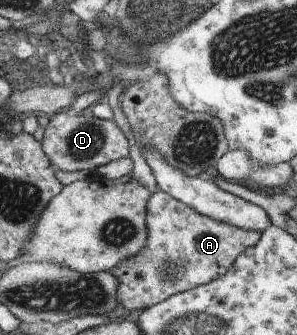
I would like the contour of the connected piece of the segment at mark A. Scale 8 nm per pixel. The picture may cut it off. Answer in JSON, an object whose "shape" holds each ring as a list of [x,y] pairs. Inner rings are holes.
{"shape":[[[159,190],[147,202],[145,226],[145,248],[110,271],[119,282],[115,300],[119,302],[119,307],[129,310],[132,317],[173,298],[173,295],[185,294],[185,291],[221,278],[233,266],[235,258],[243,250],[255,246],[262,235],[259,230],[242,229],[213,220]]]}

